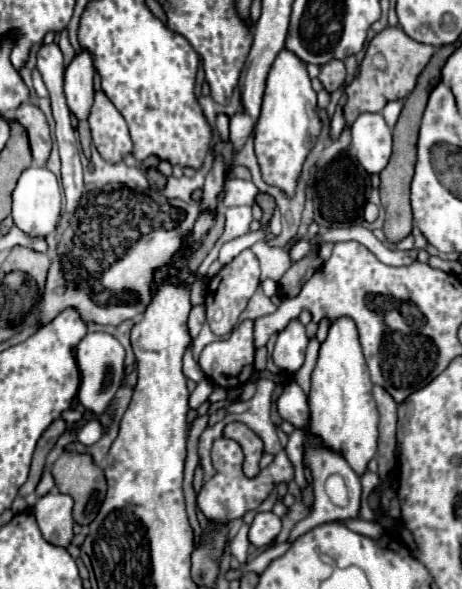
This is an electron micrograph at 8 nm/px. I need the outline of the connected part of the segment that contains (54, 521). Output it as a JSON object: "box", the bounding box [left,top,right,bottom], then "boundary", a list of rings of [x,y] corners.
{"box":[31,491,73,547],"boundary":[[[49,491],[47,495],[39,497],[37,503],[31,507],[37,525],[49,543],[61,547],[67,547],[71,543],[73,537],[71,507],[73,507],[73,499],[57,491]]]}

